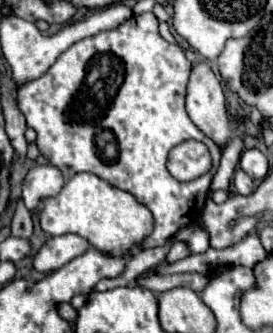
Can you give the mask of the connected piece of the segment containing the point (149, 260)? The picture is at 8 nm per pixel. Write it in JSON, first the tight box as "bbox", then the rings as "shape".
{"bbox":[94,240,172,292],"shape":[[[170,240],[170,242],[166,242],[164,246],[158,246],[158,248],[138,250],[138,252],[132,256],[132,260],[128,262],[126,272],[124,272],[122,276],[118,276],[118,278],[106,278],[106,280],[100,280],[100,282],[94,286],[94,290],[104,292],[104,290],[118,288],[118,286],[126,286],[130,280],[138,278],[140,274],[144,274],[144,272],[148,272],[148,270],[154,270],[154,268],[158,268],[158,266],[164,262],[166,252],[170,250],[170,246],[172,246],[172,240]]]}

